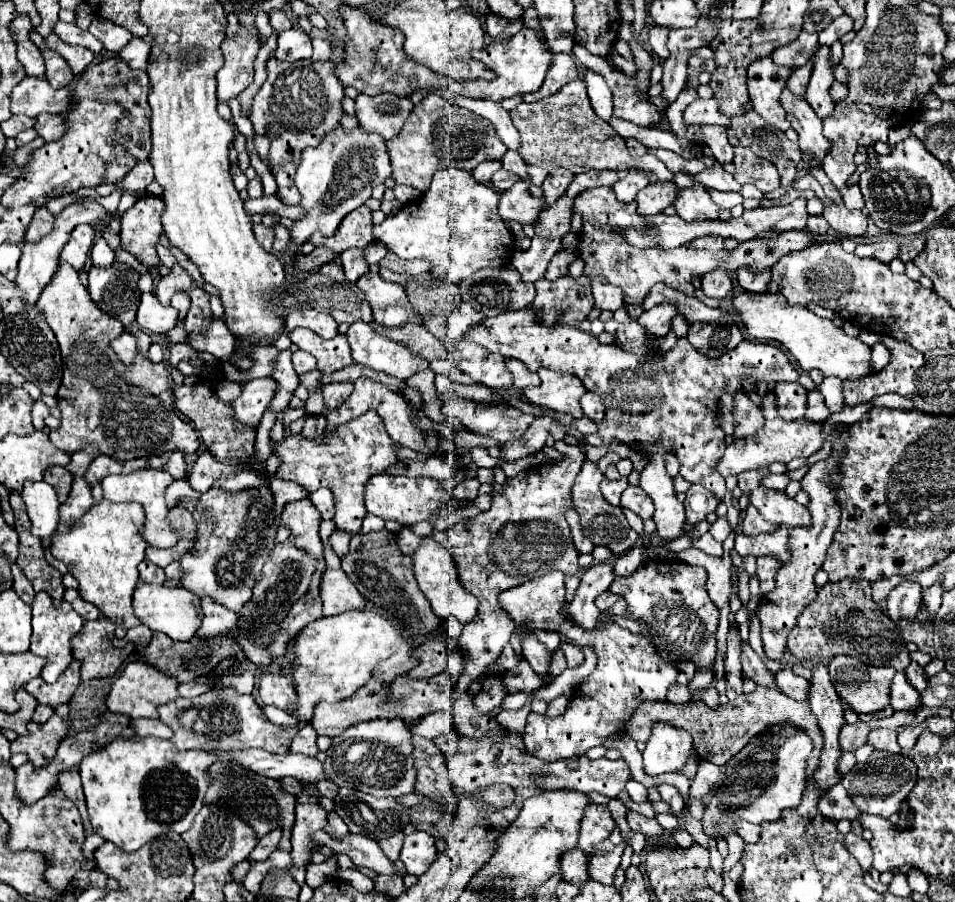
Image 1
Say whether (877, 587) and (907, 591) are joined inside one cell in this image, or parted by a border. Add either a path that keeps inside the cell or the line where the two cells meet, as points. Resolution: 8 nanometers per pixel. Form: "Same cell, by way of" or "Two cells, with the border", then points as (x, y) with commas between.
Two cells, with the border (884, 606), (890, 592), (900, 582), (905, 580)

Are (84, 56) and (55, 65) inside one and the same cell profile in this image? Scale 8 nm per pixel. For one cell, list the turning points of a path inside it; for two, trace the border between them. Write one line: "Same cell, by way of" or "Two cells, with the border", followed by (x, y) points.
Two cells, with the border (45, 39), (46, 46), (50, 50), (55, 50), (58, 54), (61, 54), (76, 76)

